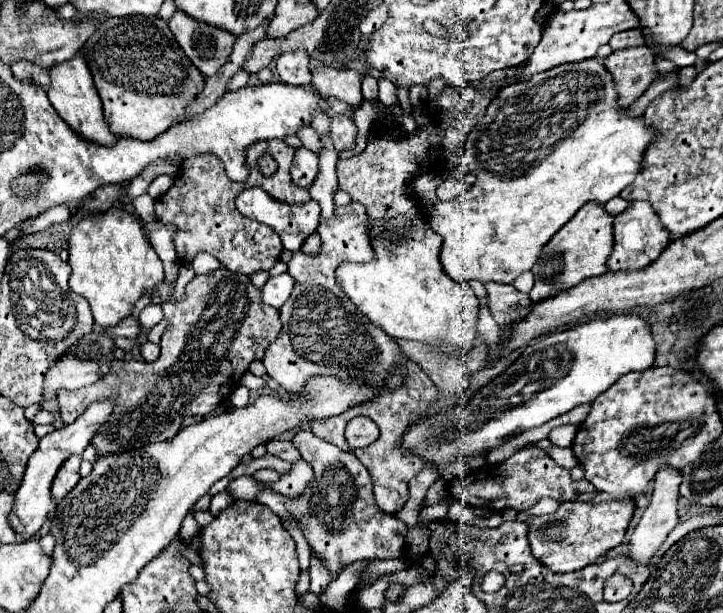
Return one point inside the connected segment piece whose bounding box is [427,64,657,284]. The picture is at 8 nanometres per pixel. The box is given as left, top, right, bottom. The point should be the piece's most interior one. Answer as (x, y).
(547, 146)

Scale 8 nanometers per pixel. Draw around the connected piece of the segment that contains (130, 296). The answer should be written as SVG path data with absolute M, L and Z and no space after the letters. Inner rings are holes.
M111 208L99 216L83 218L69 238L69 264L73 274L69 286L83 296L93 312L95 324L109 328L131 316L135 302L163 280L163 264L149 246L143 224L123 208Z

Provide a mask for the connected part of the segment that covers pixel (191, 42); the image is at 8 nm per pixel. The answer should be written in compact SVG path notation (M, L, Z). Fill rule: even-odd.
M181 10L173 14L169 28L185 56L189 56L193 66L197 66L205 78L213 76L227 62L235 44L235 36L229 32L191 20Z

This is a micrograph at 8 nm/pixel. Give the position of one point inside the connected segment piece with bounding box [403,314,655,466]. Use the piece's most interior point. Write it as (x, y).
(573, 367)

